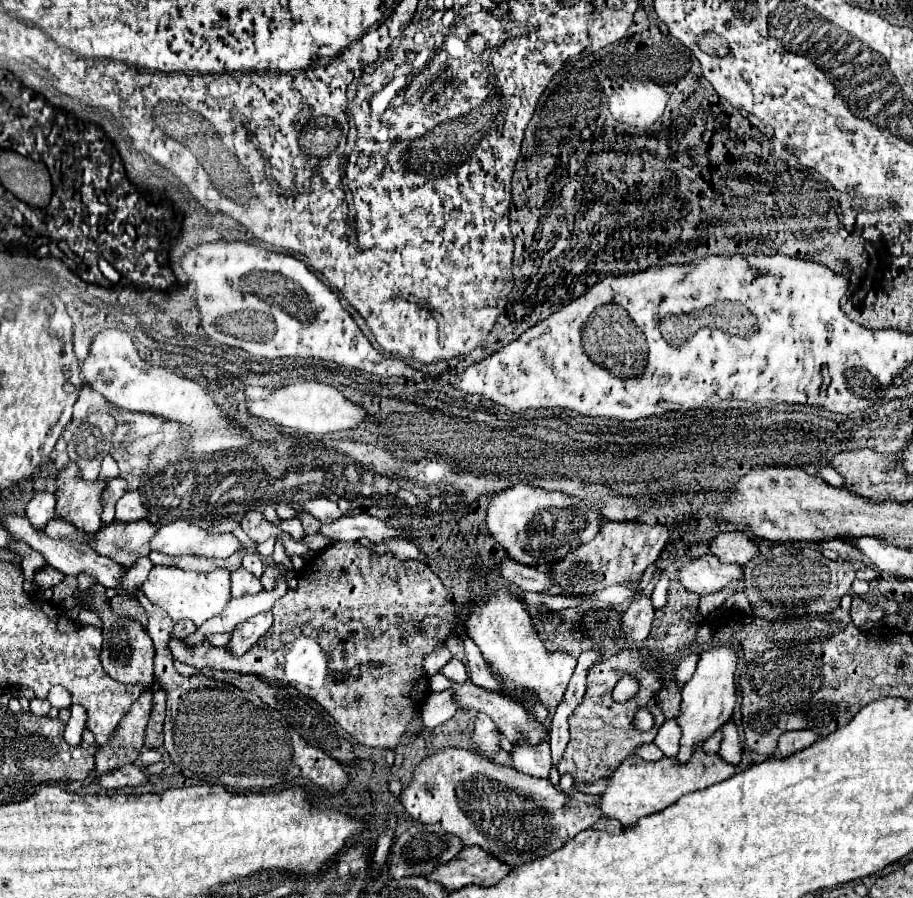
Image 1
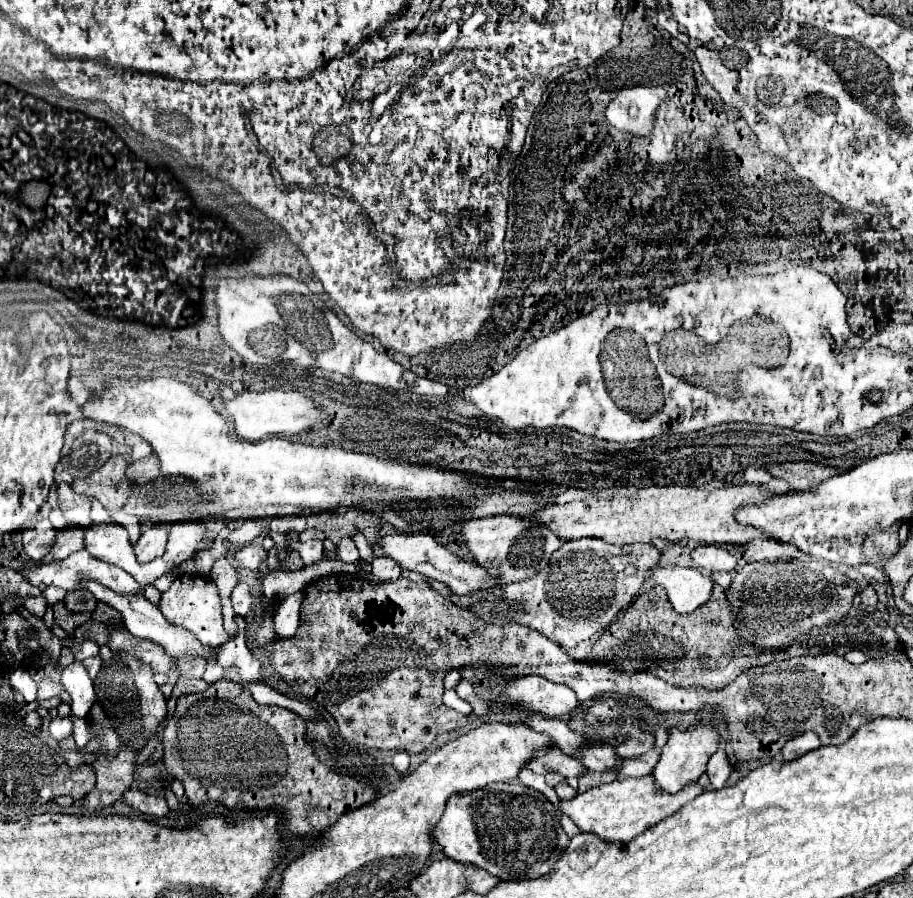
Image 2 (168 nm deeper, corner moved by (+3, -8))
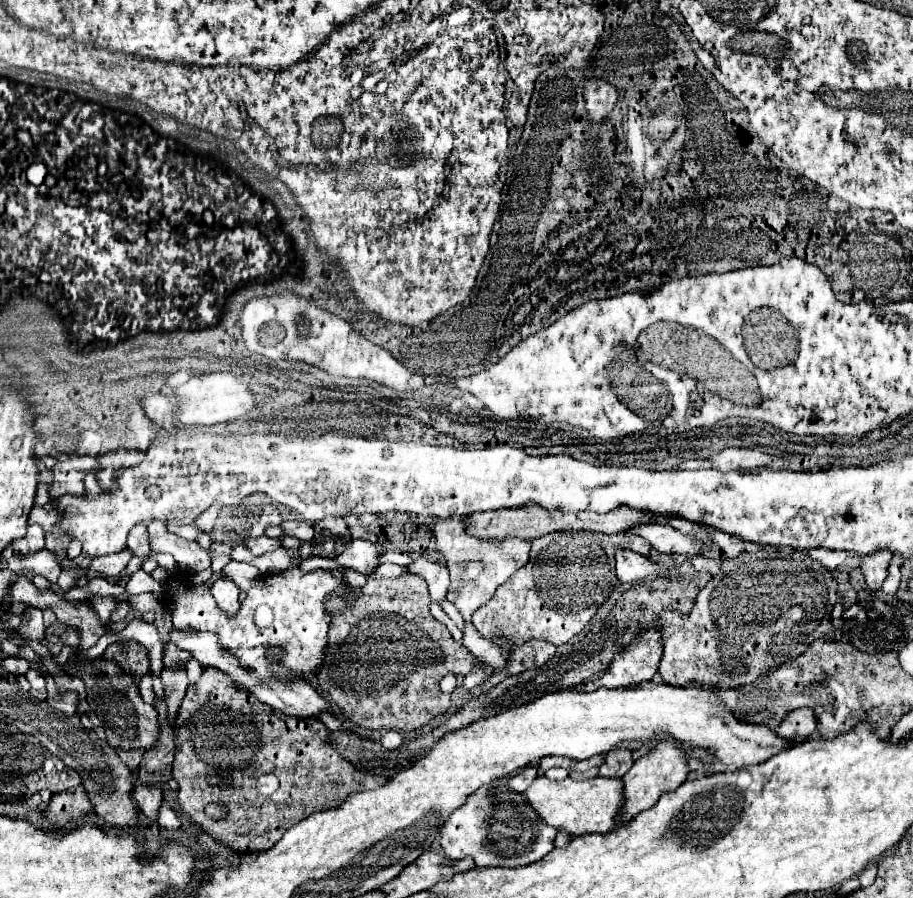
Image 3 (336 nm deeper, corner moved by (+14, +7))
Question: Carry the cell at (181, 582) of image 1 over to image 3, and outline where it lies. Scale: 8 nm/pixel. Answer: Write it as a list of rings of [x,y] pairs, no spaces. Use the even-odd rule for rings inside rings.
[[[299,567],[287,569],[283,573],[277,575],[261,575],[261,579],[251,587],[249,595],[245,597],[245,601],[241,603],[241,609],[237,615],[227,615],[225,611],[221,611],[217,607],[215,597],[211,595],[209,587],[205,583],[195,585],[191,579],[187,579],[185,575],[175,573],[175,581],[167,581],[167,607],[171,611],[171,619],[173,625],[177,629],[201,629],[201,631],[213,631],[219,635],[221,645],[225,645],[227,649],[231,649],[239,661],[245,667],[253,667],[255,673],[261,677],[297,677],[297,675],[307,675],[317,671],[317,667],[321,665],[323,653],[325,653],[325,645],[329,641],[327,637],[327,629],[329,629],[329,615],[325,613],[323,607],[323,599],[327,593],[339,593],[339,595],[349,595],[349,589],[345,587],[345,583],[341,579],[335,579],[331,573],[327,571],[311,571],[311,573],[301,573]]]

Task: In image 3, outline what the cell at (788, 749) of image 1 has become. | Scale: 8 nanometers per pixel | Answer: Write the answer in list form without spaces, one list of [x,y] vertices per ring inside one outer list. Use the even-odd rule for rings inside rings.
[[[801,707],[791,711],[783,723],[777,727],[777,735],[785,741],[805,741],[815,733],[815,713],[809,707]]]

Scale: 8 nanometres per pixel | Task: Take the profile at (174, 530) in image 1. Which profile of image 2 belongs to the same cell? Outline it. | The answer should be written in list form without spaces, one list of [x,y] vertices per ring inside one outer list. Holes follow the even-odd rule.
[[[252,542],[252,544],[244,546],[244,548],[240,548],[240,550],[234,554],[234,558],[236,558],[240,564],[244,564],[246,568],[250,568],[252,572],[256,572],[256,570],[260,570],[260,564],[266,562],[268,550],[264,550],[260,542]]]

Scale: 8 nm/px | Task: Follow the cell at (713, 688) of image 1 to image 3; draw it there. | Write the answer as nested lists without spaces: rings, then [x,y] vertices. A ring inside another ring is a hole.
[[[659,741],[657,747],[651,749],[647,755],[635,759],[633,767],[623,777],[623,781],[625,781],[625,813],[621,813],[621,823],[631,821],[637,813],[655,805],[655,801],[659,799],[661,793],[677,789],[677,785],[681,785],[687,779],[687,773],[689,773],[687,759],[689,757],[685,755],[685,751],[675,747],[671,741]]]

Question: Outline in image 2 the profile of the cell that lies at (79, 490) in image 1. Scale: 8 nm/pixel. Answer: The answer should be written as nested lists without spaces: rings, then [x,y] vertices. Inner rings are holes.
[[[70,528],[70,530],[58,532],[56,534],[56,544],[40,560],[40,564],[52,564],[52,562],[60,562],[60,560],[68,558],[72,552],[84,548],[82,540],[84,540],[84,530],[80,530],[80,528]]]

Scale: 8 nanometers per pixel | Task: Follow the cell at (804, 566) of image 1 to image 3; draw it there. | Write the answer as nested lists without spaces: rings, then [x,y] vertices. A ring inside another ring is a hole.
[[[745,551],[735,559],[725,559],[721,563],[719,575],[715,575],[699,591],[689,615],[681,615],[677,611],[663,611],[659,615],[657,625],[663,629],[665,643],[659,675],[669,685],[685,685],[689,681],[697,681],[707,687],[751,683],[759,677],[757,673],[779,667],[783,661],[801,655],[815,639],[831,635],[831,611],[837,601],[837,577],[805,551],[793,551],[789,557],[771,557],[767,551]]]

